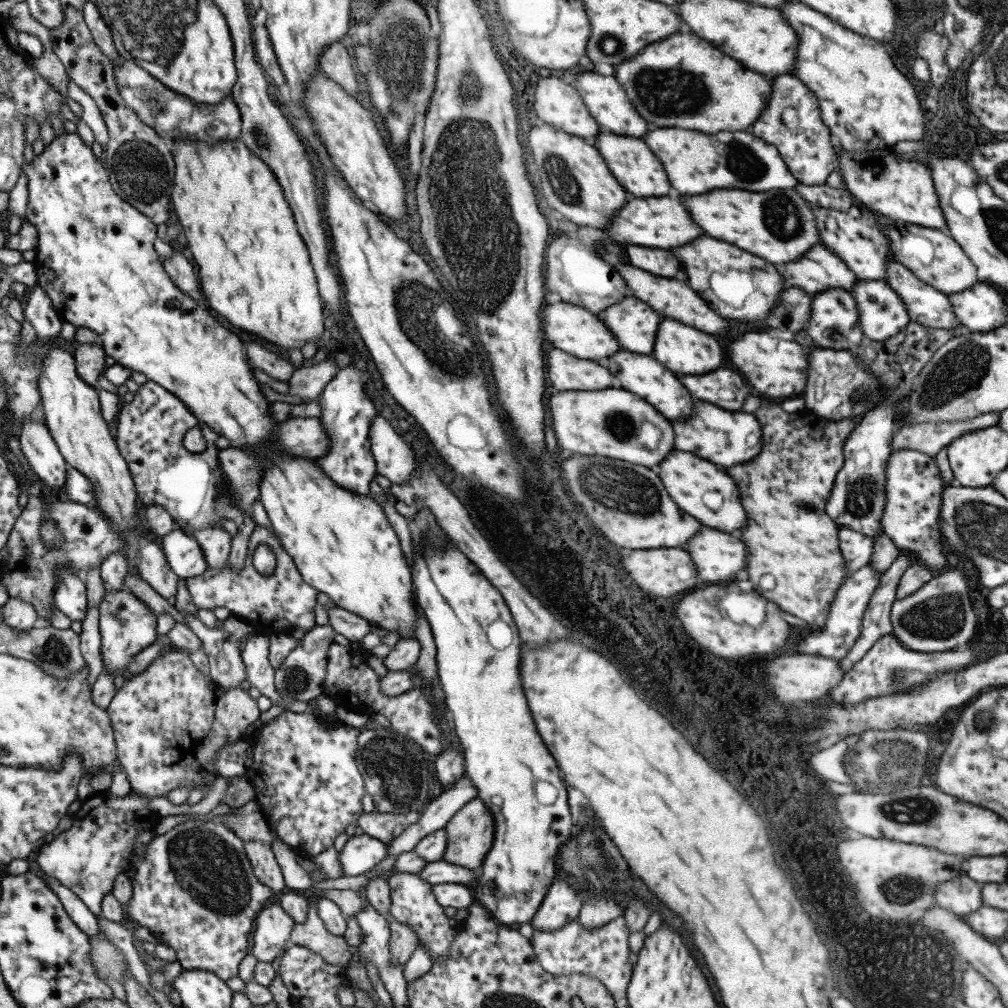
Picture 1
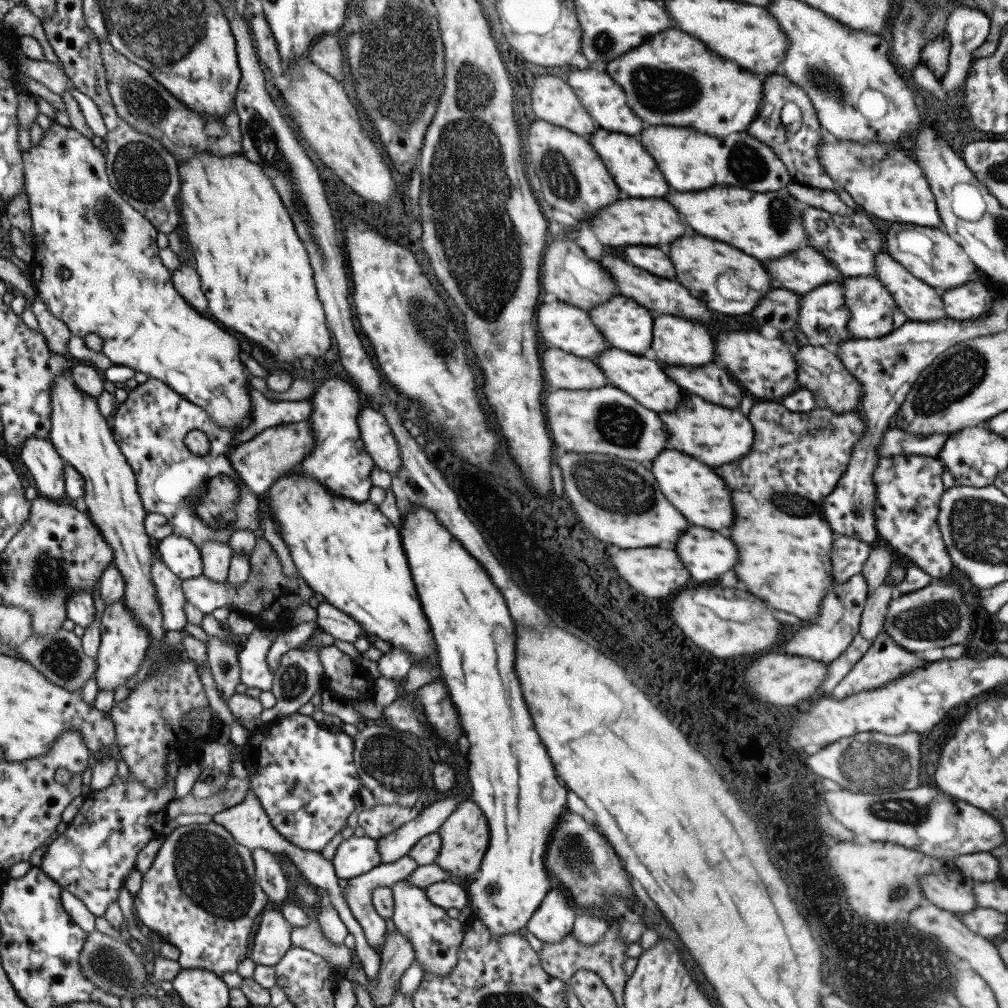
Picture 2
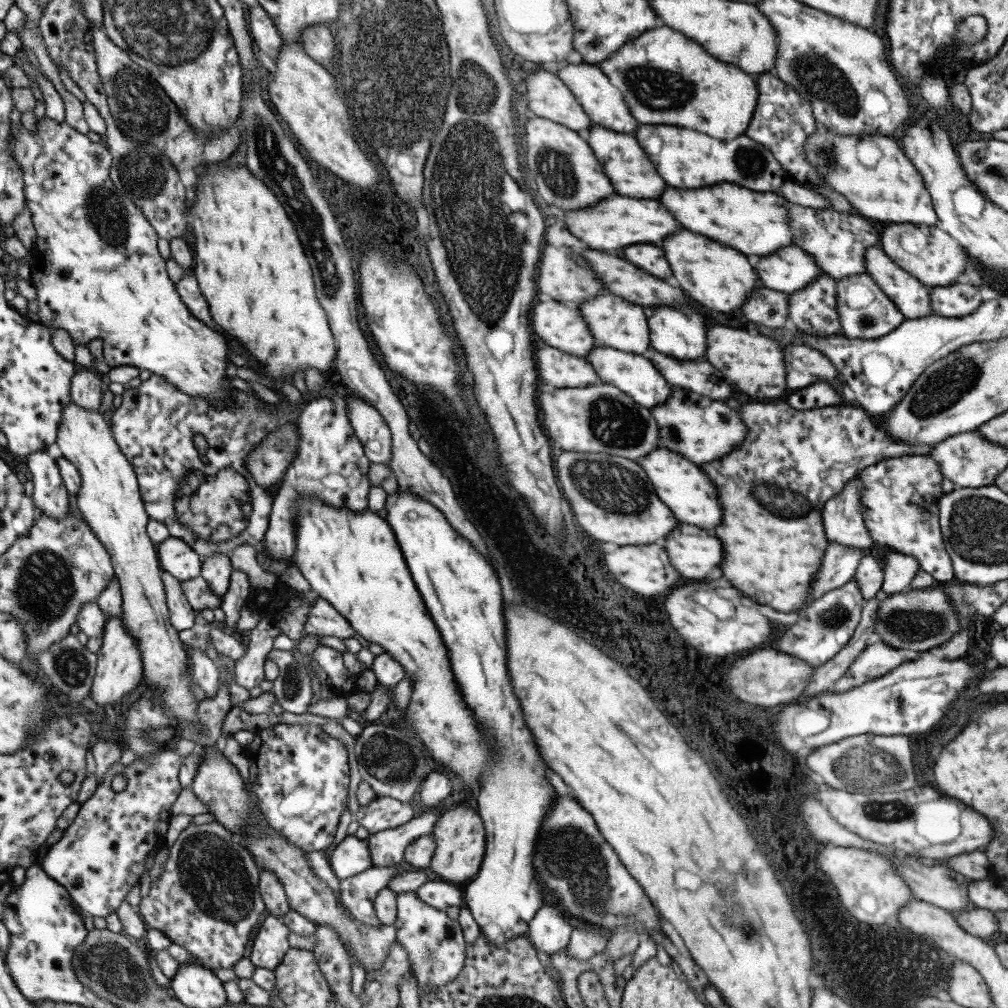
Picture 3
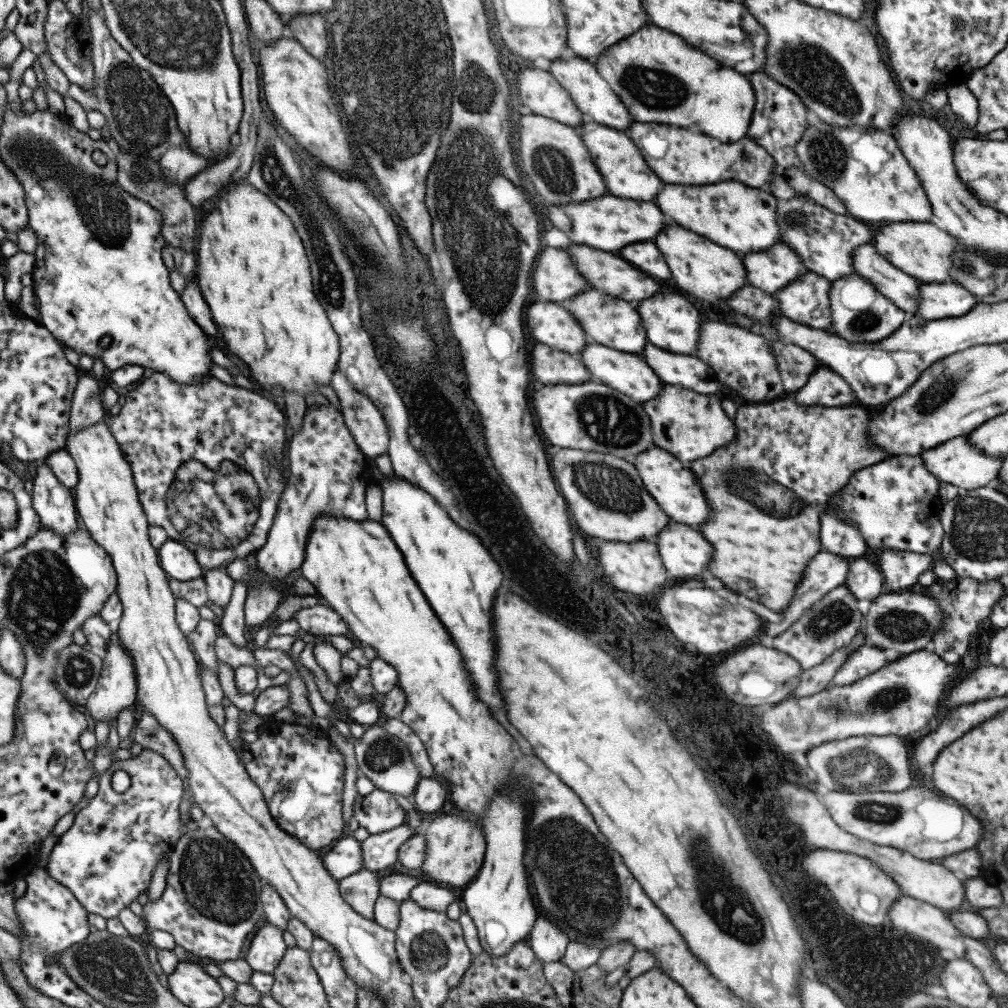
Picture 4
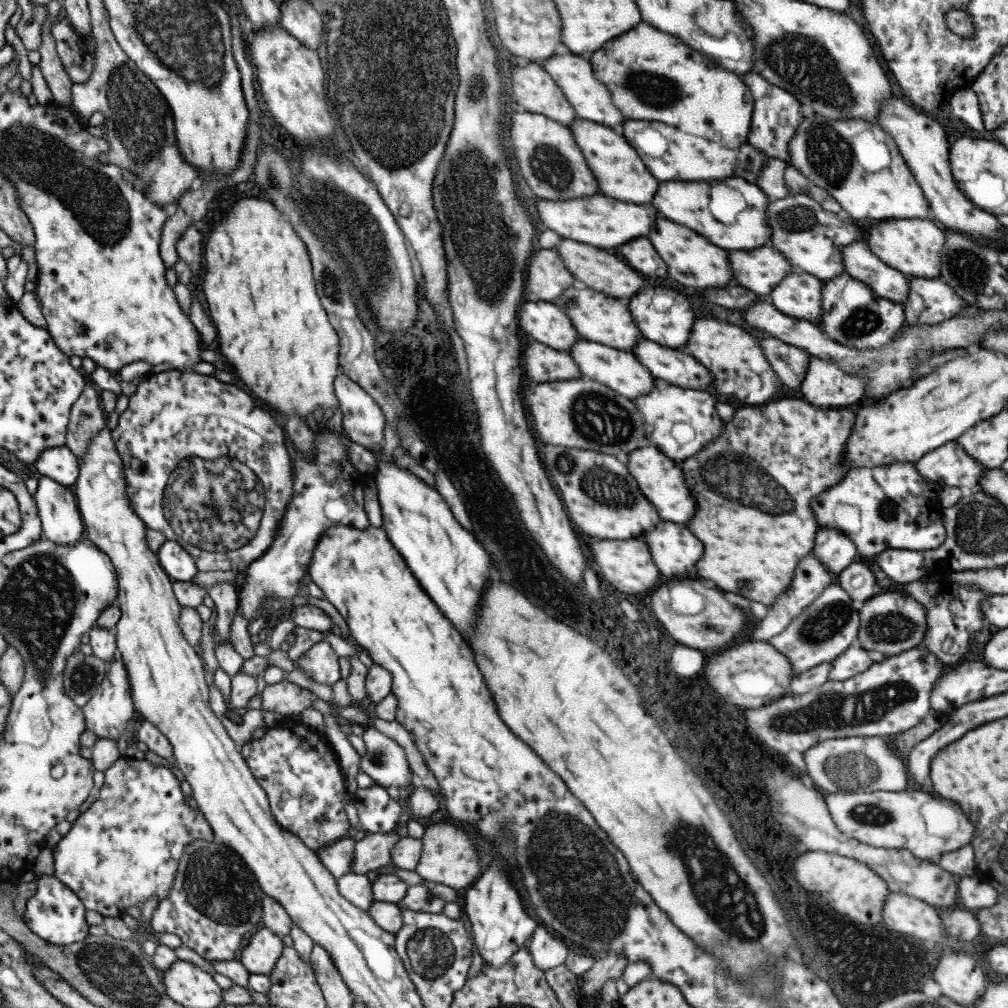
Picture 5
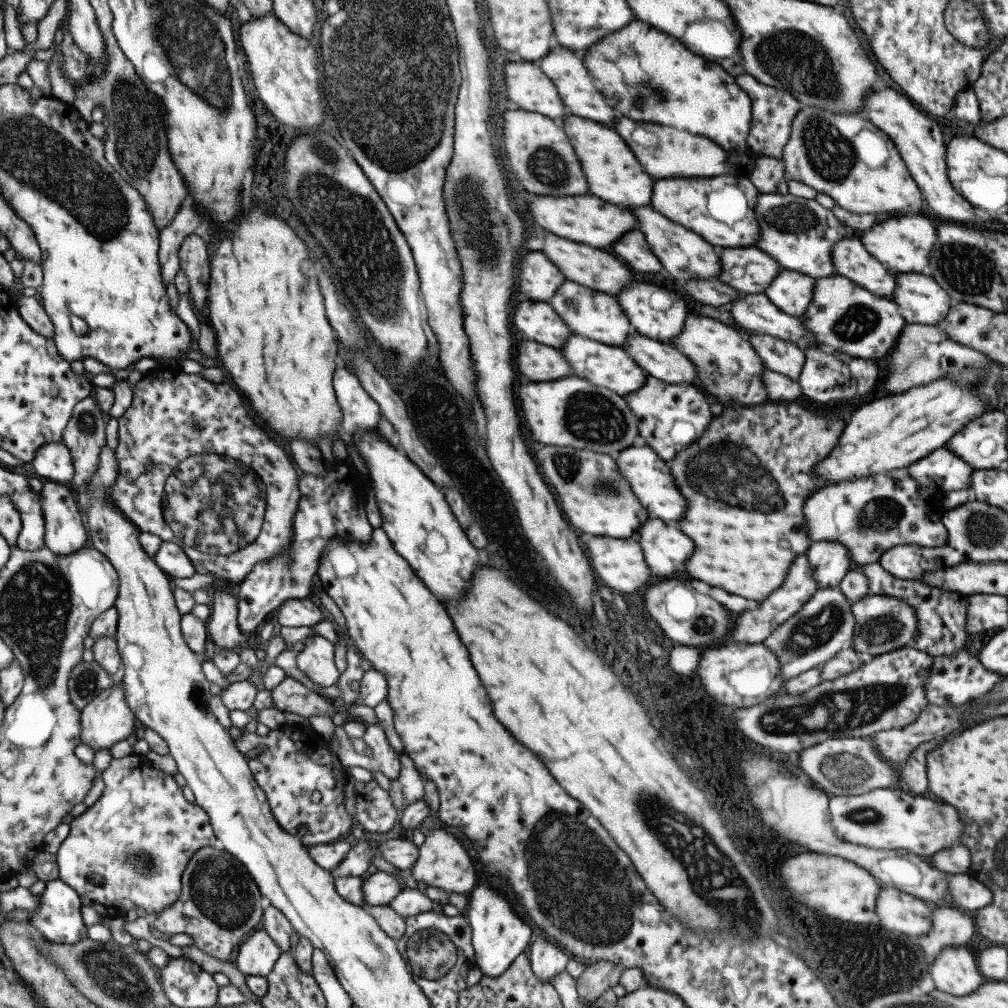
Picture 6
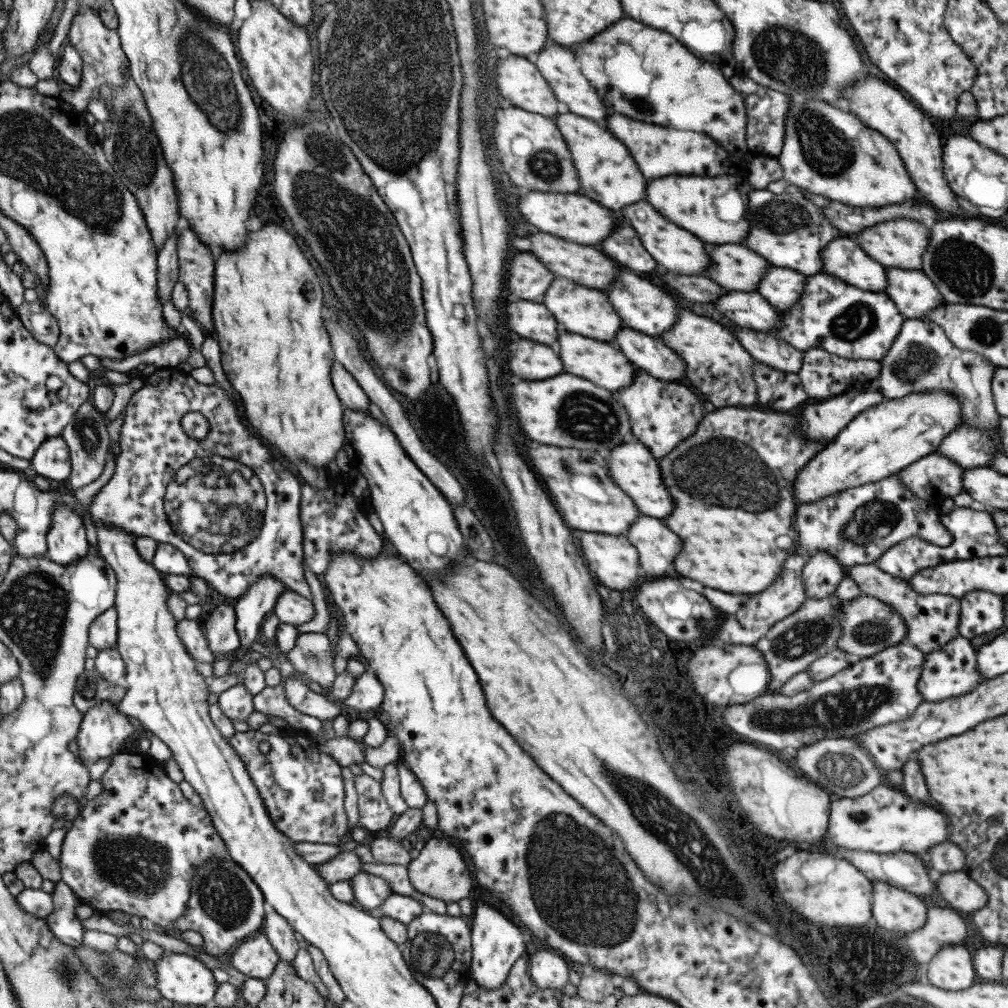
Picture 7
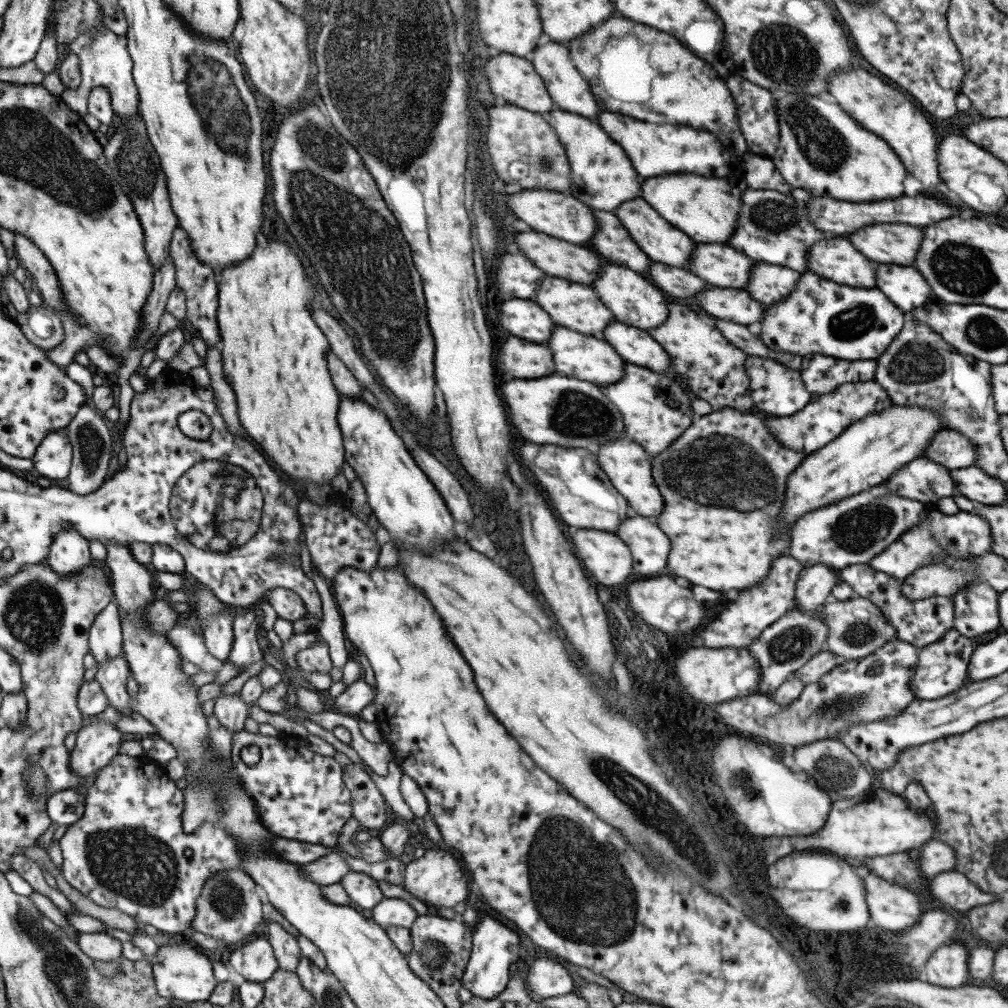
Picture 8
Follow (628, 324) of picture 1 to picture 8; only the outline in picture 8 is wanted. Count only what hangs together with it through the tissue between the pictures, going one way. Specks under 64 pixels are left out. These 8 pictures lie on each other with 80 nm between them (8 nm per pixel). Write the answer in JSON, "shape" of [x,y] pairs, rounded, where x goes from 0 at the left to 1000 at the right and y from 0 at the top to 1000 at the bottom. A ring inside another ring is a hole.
{"shape":[[[541,274],[531,289],[531,298],[549,317],[549,321],[572,327],[574,331],[588,332],[588,335],[598,336],[597,329],[604,318],[610,317],[604,307],[593,297],[584,283],[563,280],[557,276]]]}

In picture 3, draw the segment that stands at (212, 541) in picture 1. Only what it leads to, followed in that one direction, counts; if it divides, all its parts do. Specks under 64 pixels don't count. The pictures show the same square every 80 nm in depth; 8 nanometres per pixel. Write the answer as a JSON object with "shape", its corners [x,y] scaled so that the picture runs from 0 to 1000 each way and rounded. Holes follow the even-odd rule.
{"shape":[[[213,548],[202,554],[197,572],[206,579],[211,589],[220,591],[225,587],[227,572],[230,566],[227,552]]]}

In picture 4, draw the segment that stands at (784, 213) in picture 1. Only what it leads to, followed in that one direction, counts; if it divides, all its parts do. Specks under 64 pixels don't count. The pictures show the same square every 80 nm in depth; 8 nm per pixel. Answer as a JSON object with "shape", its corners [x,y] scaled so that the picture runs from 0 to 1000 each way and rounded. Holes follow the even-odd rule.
{"shape":[[[733,180],[713,181],[703,185],[660,183],[656,190],[650,194],[650,202],[670,222],[693,234],[699,234],[701,238],[717,246],[731,248],[737,252],[761,248],[775,237],[769,220],[771,197],[760,188],[739,185]],[[715,194],[721,198],[723,204],[729,204],[731,214],[709,208],[709,196],[715,196]]]}

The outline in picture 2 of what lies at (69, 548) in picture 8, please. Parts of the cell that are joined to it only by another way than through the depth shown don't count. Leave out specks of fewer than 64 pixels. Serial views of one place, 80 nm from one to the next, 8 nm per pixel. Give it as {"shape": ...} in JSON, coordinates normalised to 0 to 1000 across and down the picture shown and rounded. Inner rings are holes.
{"shape":[[[28,433],[20,445],[21,458],[32,472],[37,492],[53,499],[65,498],[63,490],[63,456],[48,436]]]}

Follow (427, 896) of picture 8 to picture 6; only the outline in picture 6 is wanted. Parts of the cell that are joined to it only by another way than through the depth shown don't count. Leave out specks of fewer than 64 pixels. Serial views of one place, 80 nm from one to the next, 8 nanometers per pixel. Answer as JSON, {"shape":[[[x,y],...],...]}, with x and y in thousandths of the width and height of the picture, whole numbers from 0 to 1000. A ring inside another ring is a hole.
{"shape":[[[443,821],[430,822],[415,839],[415,848],[408,858],[408,871],[416,881],[425,884],[428,880],[442,886],[463,888],[474,871],[474,864],[469,862],[469,853],[454,832],[444,826]]]}

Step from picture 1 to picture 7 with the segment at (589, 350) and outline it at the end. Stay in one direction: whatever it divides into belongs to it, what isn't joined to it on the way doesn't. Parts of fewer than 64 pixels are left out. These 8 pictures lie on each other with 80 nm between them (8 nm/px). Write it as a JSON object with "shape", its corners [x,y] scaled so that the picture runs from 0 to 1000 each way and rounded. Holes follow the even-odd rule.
{"shape":[[[504,297],[501,304],[501,319],[513,333],[547,343],[553,333],[553,319],[539,302],[531,300],[534,299]]]}

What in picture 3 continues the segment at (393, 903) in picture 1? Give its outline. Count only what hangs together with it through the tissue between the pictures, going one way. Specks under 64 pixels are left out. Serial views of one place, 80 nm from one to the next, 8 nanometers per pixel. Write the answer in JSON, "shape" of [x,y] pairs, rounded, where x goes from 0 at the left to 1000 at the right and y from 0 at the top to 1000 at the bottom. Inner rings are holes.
{"shape":[[[410,884],[394,886],[393,889],[393,910],[389,917],[393,921],[391,933],[398,938],[403,944],[406,953],[406,962],[411,968],[415,978],[415,986],[419,982],[433,982],[447,974],[453,965],[459,960],[461,952],[462,937],[459,934],[457,921],[452,913],[445,911],[440,904],[434,903],[418,892],[413,890]]]}

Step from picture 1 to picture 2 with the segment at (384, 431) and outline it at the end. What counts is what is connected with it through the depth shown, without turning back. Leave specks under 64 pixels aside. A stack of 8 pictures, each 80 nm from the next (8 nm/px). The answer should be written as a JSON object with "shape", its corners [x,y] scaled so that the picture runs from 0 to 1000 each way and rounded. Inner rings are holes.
{"shape":[[[358,405],[354,412],[354,425],[373,464],[382,466],[388,473],[399,465],[393,437],[380,412],[368,405]]]}

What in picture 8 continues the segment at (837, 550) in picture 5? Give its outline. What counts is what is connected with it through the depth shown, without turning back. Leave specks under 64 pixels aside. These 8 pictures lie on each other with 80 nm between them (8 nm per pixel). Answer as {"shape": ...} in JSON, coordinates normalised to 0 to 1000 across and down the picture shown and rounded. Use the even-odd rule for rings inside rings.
{"shape":[[[817,560],[797,563],[788,579],[787,606],[809,606],[816,601],[823,585],[832,577],[830,567]]]}

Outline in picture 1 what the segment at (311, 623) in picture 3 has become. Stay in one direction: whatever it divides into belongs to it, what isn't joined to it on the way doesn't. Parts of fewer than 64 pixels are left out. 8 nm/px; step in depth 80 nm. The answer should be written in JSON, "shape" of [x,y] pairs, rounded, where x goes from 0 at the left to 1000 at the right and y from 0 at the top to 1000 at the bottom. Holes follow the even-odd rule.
{"shape":[[[322,602],[324,606],[324,620],[346,637],[357,636],[371,622],[366,620],[362,614],[336,602]]]}

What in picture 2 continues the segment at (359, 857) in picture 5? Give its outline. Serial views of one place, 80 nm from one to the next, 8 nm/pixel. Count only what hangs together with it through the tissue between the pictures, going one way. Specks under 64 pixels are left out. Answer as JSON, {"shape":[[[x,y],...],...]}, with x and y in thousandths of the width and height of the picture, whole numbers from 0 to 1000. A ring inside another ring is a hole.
{"shape":[[[451,787],[431,795],[408,813],[390,822],[386,827],[373,831],[376,853],[380,857],[390,856],[402,849],[418,830],[423,830],[438,819],[443,809],[459,795],[459,787]]]}

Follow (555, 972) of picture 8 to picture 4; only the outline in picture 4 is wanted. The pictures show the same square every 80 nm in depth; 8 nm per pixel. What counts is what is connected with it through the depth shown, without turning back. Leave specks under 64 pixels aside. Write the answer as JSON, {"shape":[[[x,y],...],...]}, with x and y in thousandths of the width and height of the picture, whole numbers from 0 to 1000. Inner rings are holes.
{"shape":[[[537,907],[531,912],[522,934],[529,946],[539,955],[556,953],[565,932],[564,926]]]}

